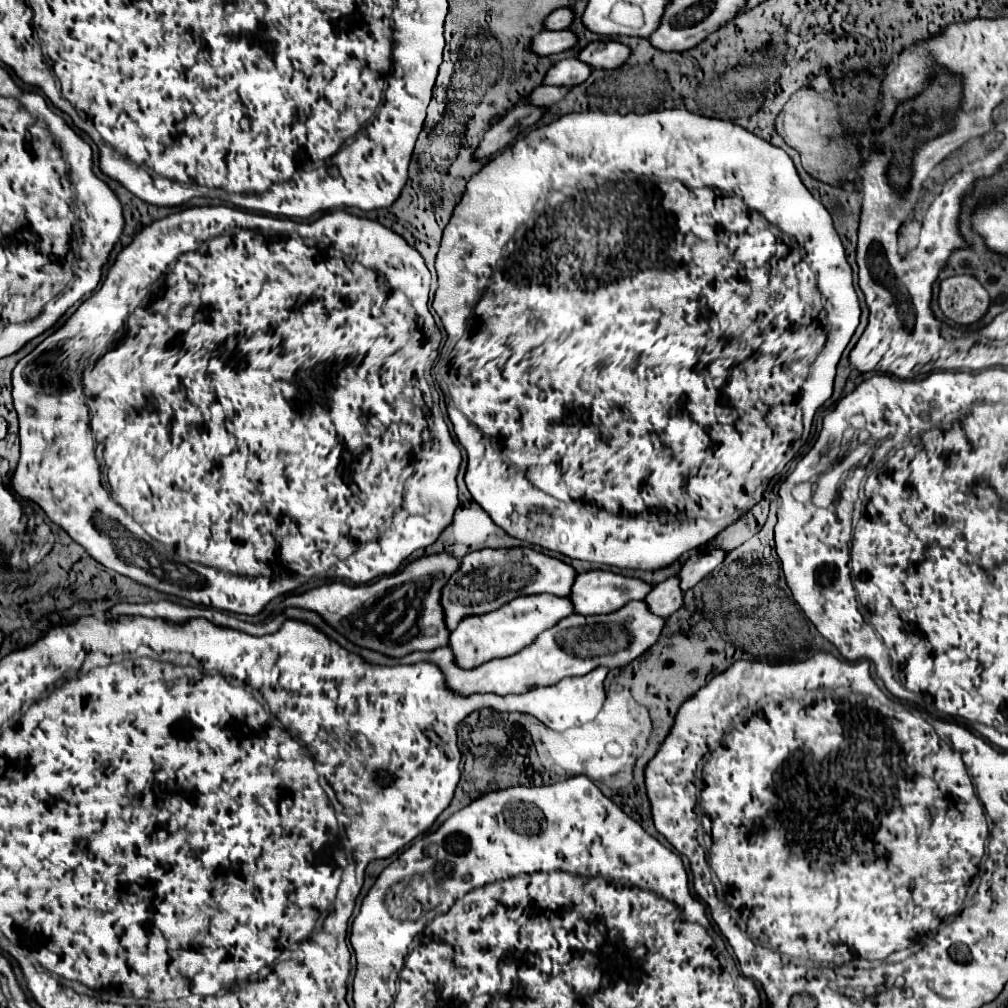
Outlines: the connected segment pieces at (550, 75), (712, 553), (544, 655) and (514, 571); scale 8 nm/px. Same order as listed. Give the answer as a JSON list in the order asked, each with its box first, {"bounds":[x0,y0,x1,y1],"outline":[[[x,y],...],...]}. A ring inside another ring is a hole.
[{"bounds":[543,58,593,86],"outline":[[[569,58],[569,60],[561,60],[557,62],[545,76],[543,84],[563,84],[563,86],[577,86],[581,82],[585,82],[591,76],[593,68],[589,68],[589,64],[585,64],[583,60],[577,58]]]},{"bounds":[679,548,727,590],"outline":[[[713,548],[709,552],[701,552],[697,556],[691,556],[683,566],[681,566],[681,572],[679,572],[679,578],[681,578],[681,588],[683,590],[689,590],[693,588],[697,582],[701,582],[709,572],[713,572],[723,560],[725,560],[727,552],[725,550],[719,550],[719,548]]]},{"bounds":[357,600,665,694],"outline":[[[633,600],[619,608],[617,612],[605,614],[605,616],[581,616],[573,614],[563,618],[559,624],[555,624],[551,630],[543,632],[531,646],[523,648],[519,654],[507,656],[507,658],[495,658],[491,662],[485,662],[477,668],[457,668],[457,662],[453,660],[453,650],[449,646],[437,648],[433,652],[413,652],[405,658],[391,658],[381,656],[379,652],[369,652],[365,648],[357,648],[357,654],[361,654],[367,662],[373,664],[415,664],[421,660],[435,662],[445,678],[447,684],[457,694],[473,694],[473,692],[495,692],[495,694],[523,694],[529,692],[535,686],[553,686],[559,680],[567,676],[585,676],[597,666],[607,668],[619,668],[629,664],[631,660],[645,654],[661,636],[661,630],[665,628],[665,618],[649,612],[649,606],[643,600]],[[629,640],[629,644],[627,644]],[[565,644],[569,644],[569,650]]]},{"bounds":[441,548,577,630],"outline":[[[485,548],[481,552],[471,552],[463,556],[461,570],[443,588],[441,604],[445,608],[447,628],[453,630],[457,622],[467,614],[485,614],[497,610],[517,596],[541,594],[541,592],[549,592],[555,596],[569,596],[569,588],[573,586],[575,578],[577,572],[573,566],[561,562],[559,558],[537,552],[533,548],[511,548],[511,550]]]}]

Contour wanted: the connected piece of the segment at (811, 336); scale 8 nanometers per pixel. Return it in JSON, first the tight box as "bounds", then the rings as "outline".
{"bounds":[433,108,861,570],"outline":[[[677,108],[647,114],[573,112],[513,142],[467,182],[467,190],[443,232],[435,268],[439,274],[439,288],[435,292],[433,310],[439,314],[447,330],[447,342],[442,352],[446,353],[451,348],[449,356],[442,357],[447,373],[441,375],[437,384],[444,393],[457,440],[467,452],[465,482],[471,496],[493,518],[493,522],[513,538],[539,544],[569,558],[633,570],[659,570],[673,564],[683,552],[713,540],[763,498],[773,474],[779,474],[808,440],[817,408],[831,398],[837,362],[855,334],[861,316],[851,266],[845,258],[831,216],[803,186],[793,160],[781,148],[729,120],[707,118]]]}

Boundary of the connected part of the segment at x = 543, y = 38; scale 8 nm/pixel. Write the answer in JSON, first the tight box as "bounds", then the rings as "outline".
{"bounds":[533,30,579,56],"outline":[[[557,30],[557,32],[541,32],[535,36],[537,40],[533,40],[533,50],[539,54],[539,56],[551,56],[551,54],[559,54],[559,52],[565,52],[573,46],[577,46],[579,42],[579,36],[571,30]]]}

